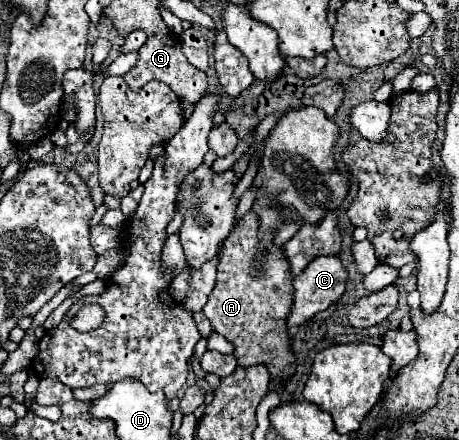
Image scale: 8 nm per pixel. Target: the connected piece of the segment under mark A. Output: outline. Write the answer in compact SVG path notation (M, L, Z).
M247 212L223 242L217 266L217 284L203 308L213 330L223 334L235 346L239 366L263 362L271 374L271 390L279 380L287 380L295 372L295 356L291 352L289 328L285 318L293 304L293 286L283 250L273 246L271 234L257 230L259 220Z

